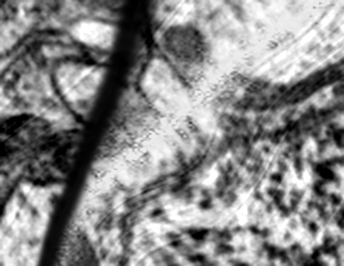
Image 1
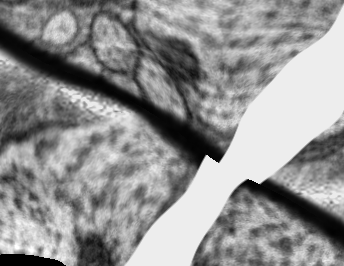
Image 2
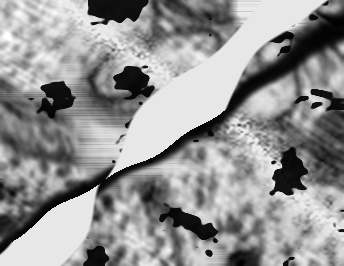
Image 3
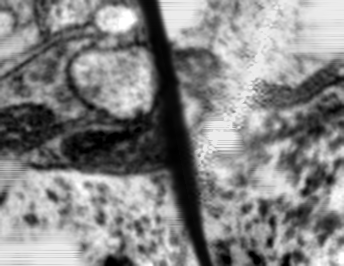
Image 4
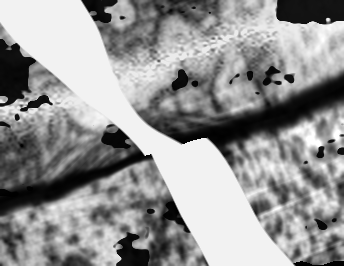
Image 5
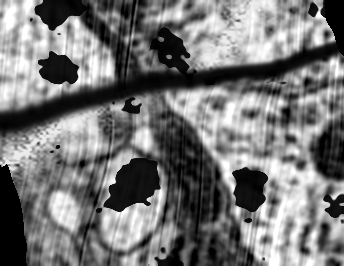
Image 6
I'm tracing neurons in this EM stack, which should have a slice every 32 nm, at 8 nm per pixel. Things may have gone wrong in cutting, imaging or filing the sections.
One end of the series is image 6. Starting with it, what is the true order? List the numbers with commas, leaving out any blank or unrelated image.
6, 1, 4, 3, 2, 5

